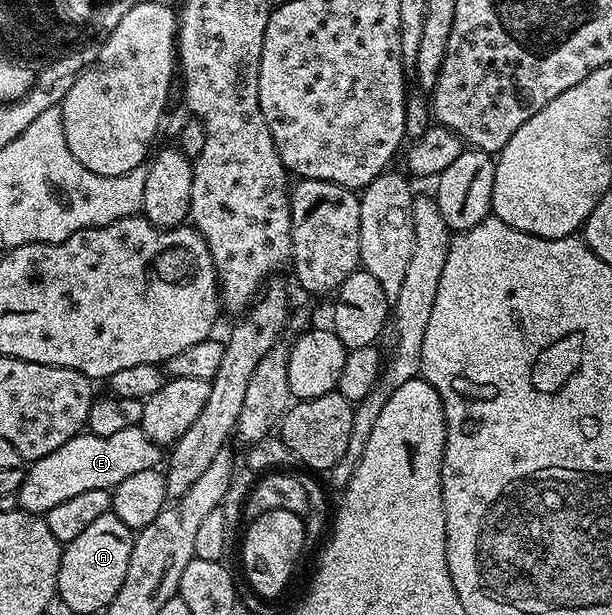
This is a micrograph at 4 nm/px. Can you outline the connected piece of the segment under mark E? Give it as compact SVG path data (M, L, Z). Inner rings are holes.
M138 426L109 436L81 434L70 438L70 442L54 450L54 454L46 454L46 458L38 458L27 465L18 489L18 504L23 511L43 514L58 506L58 502L66 502L66 498L74 498L85 490L114 489L118 482L130 478L130 474L155 468L161 460L161 445L146 438Z

